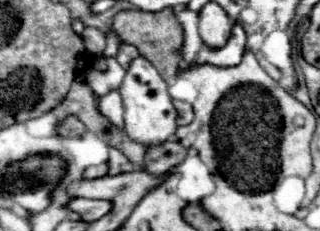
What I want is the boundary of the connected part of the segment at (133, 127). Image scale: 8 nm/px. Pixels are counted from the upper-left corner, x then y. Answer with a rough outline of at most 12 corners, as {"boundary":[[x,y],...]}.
{"boundary":[[145,56],[119,92],[125,130],[149,146],[175,138],[177,110]]}

